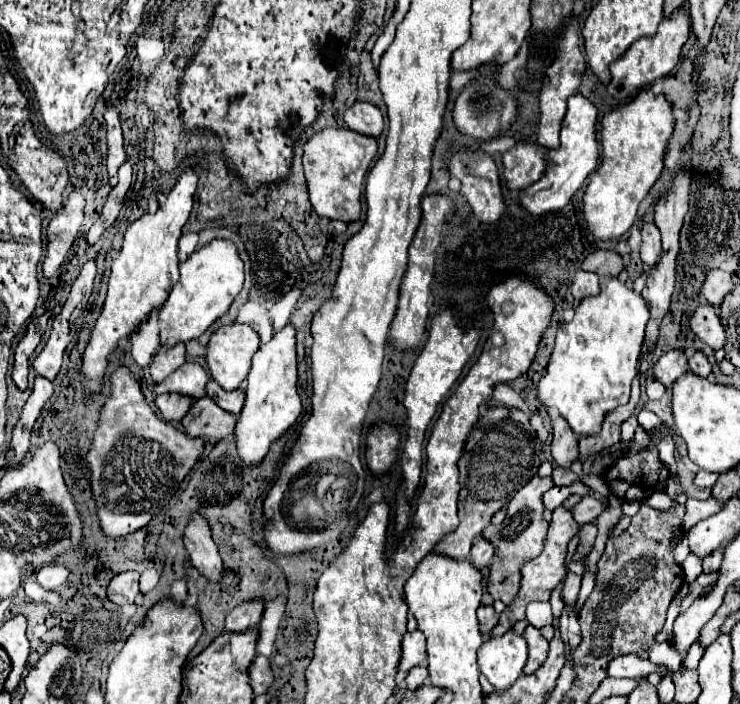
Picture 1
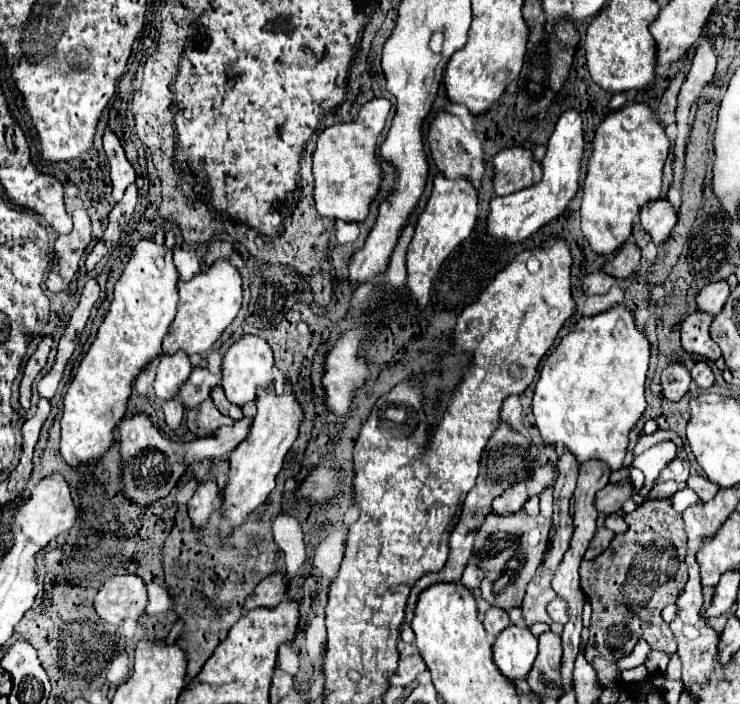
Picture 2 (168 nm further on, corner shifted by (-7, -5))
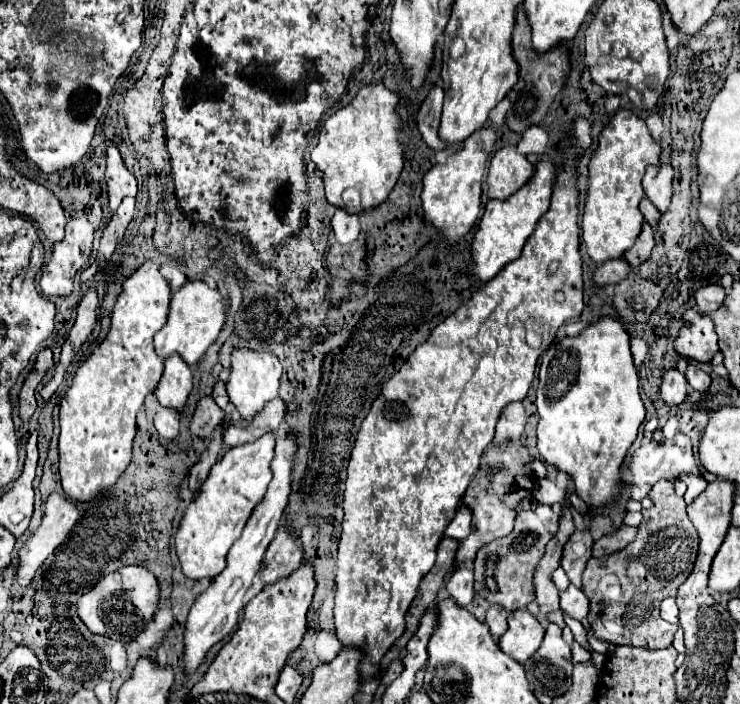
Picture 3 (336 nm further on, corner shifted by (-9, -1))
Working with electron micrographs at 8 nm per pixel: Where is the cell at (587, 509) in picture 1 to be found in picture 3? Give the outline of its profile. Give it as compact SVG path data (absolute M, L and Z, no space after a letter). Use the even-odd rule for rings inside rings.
M676 433L672 439L664 439L662 443L656 443L652 441L650 445L644 445L640 447L636 453L634 453L634 459L632 459L632 477L634 477L634 485L632 485L632 499L640 501L644 499L650 489L660 481L660 479L668 479L668 481L676 481L680 479L680 475L702 475L700 467L698 467L698 461L694 457L694 451L692 451L692 443L690 443L690 437L684 435L684 433Z

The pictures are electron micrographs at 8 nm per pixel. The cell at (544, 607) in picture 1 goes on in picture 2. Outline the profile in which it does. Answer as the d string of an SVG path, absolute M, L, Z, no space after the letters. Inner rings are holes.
M554 599L550 605L548 605L548 615L552 617L552 621L556 623L566 623L568 617L566 617L566 603L562 599Z

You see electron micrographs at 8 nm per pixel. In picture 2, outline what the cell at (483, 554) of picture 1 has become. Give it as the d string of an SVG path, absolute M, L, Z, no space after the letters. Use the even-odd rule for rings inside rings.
M470 561L470 563L466 565L466 571L464 571L460 583L466 585L468 589L476 589L476 587L480 587L482 579L484 579L484 571L482 571L474 561Z

